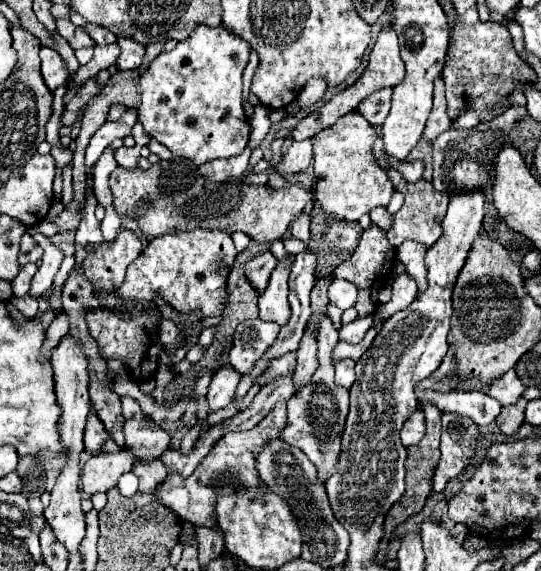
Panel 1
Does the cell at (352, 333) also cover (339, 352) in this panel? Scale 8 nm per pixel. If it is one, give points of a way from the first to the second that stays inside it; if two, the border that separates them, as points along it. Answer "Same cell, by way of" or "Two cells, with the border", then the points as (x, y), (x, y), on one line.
Two cells, with the border (339, 341), (349, 342), (350, 344), (356, 345), (358, 344), (358, 342), (362, 342), (364, 336), (368, 333), (368, 330), (373, 325)

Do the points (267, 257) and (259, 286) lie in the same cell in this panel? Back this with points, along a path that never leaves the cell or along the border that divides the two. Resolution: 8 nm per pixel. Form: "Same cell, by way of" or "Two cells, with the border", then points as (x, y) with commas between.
Same cell, by way of (269, 264)

